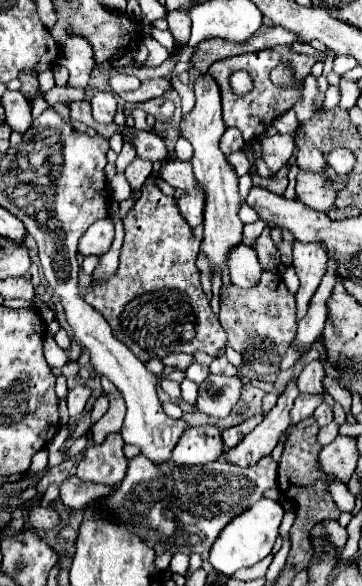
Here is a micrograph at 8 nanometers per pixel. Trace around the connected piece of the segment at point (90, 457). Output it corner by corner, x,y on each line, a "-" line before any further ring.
109,434
103,444
87,446
81,462
77,464
77,478
93,484
119,484
127,474
123,444
125,442
119,434

